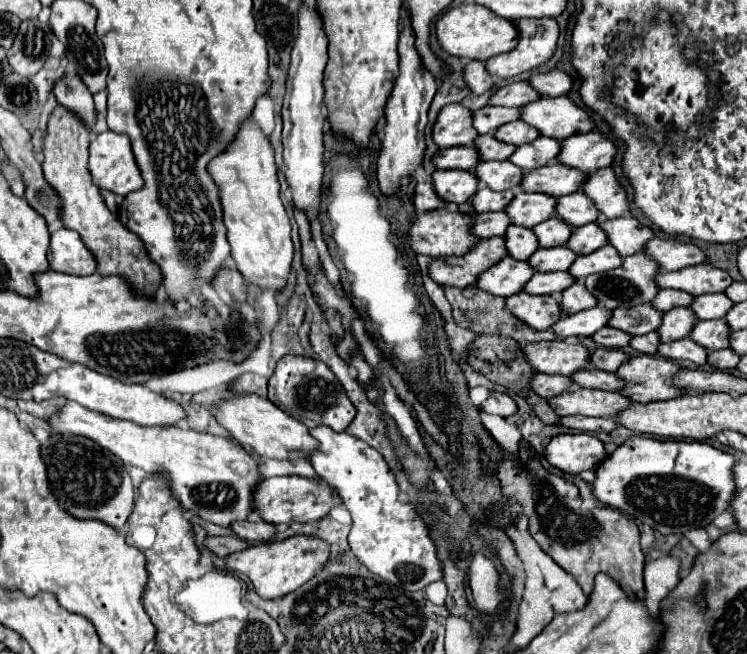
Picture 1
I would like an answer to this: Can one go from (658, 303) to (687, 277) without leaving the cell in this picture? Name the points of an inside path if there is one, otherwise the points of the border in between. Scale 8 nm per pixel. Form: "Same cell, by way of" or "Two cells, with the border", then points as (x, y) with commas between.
Two cells, with the border (659, 289), (672, 289), (673, 291), (687, 292), (689, 295), (692, 295), (693, 297)

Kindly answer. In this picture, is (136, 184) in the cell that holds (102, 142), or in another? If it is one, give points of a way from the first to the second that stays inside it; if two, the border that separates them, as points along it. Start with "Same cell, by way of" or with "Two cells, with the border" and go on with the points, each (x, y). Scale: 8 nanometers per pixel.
Same cell, by way of (127, 154)

